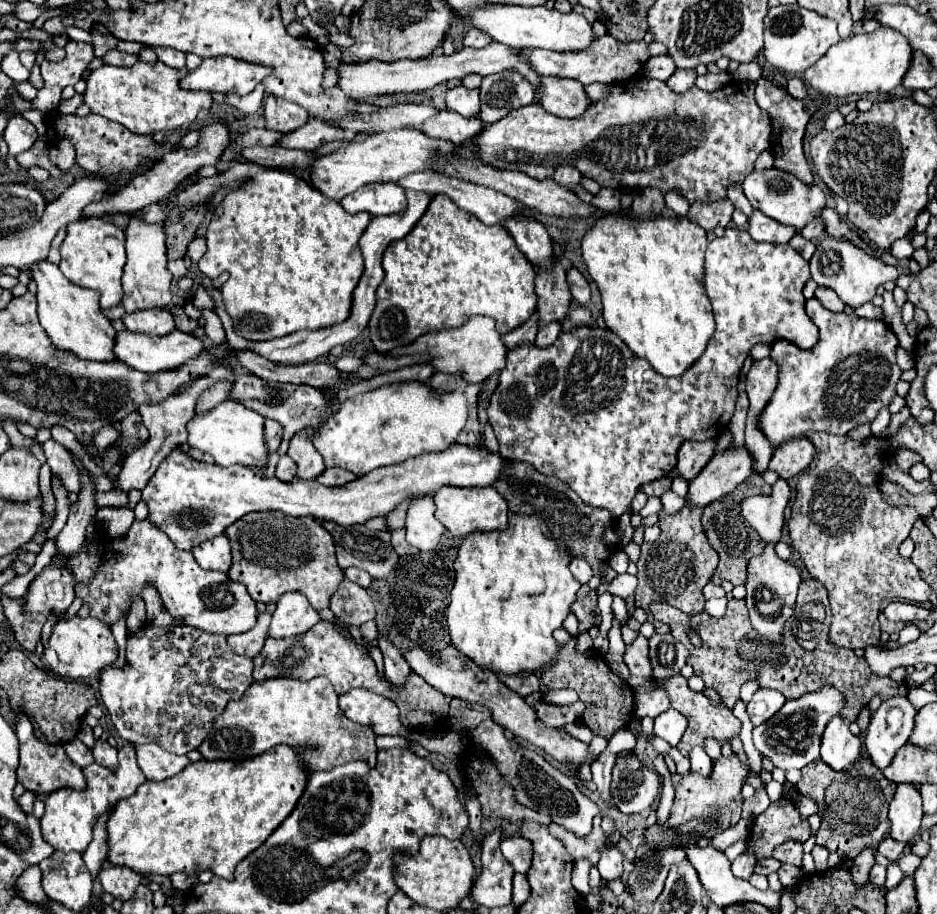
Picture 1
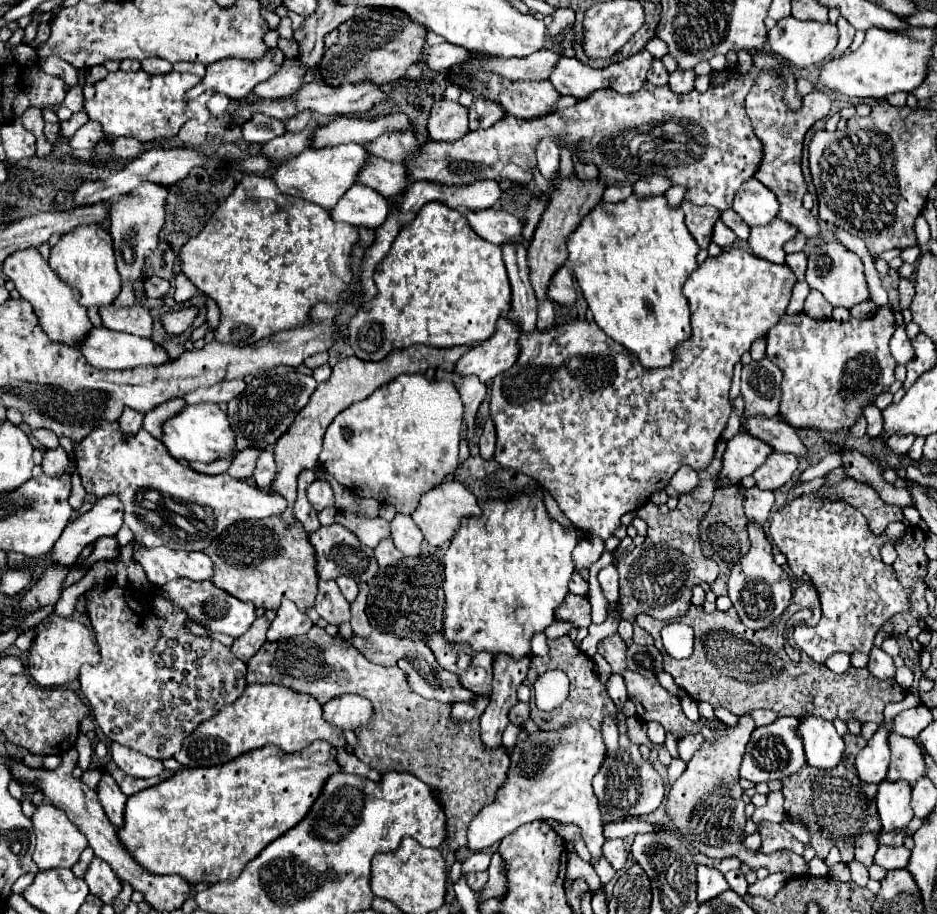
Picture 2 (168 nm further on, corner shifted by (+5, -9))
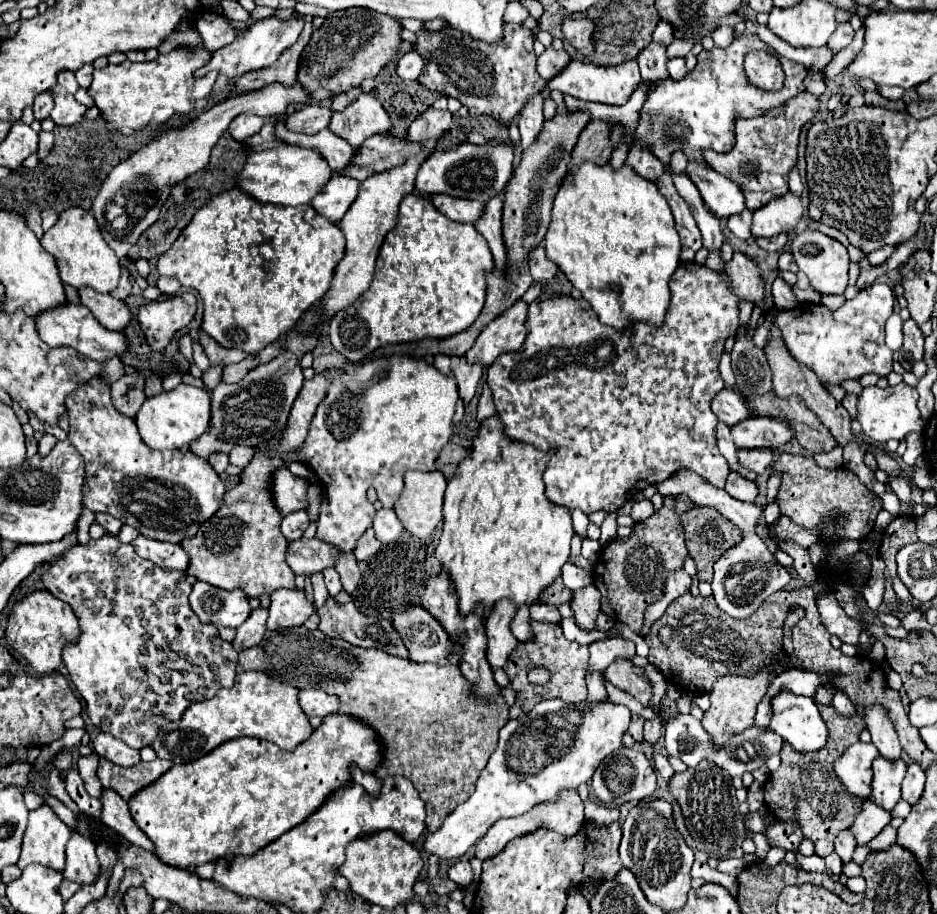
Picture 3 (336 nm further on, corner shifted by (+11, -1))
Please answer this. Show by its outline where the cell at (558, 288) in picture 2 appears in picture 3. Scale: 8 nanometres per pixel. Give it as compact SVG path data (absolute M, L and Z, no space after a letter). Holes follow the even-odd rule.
M538 244L536 250L532 250L532 252L528 254L528 266L530 266L532 278L538 280L538 282L548 282L548 280L554 278L556 272L558 272L558 266L546 258L542 244Z

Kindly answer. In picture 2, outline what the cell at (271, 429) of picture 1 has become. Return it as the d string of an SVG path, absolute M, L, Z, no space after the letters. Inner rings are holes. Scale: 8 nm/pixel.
M246 448L242 452L238 452L230 464L230 470L228 474L238 478L238 480L250 480L252 474L254 474L254 468L256 468L256 460L258 456L262 454L260 448Z

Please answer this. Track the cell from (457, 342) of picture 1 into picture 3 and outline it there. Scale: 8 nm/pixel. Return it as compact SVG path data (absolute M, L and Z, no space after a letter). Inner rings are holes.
M518 300L498 318L494 318L484 328L484 332L480 332L476 344L466 354L468 362L472 364L482 362L482 366L490 366L500 354L518 350L528 336L526 314L528 314L528 304L524 300Z

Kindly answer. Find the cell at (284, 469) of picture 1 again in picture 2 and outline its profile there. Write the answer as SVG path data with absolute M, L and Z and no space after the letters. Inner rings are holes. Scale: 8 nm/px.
M268 446L262 452L262 458L258 458L258 466L254 470L254 480L258 488L268 488L272 486L276 478L276 464L274 464L274 448Z

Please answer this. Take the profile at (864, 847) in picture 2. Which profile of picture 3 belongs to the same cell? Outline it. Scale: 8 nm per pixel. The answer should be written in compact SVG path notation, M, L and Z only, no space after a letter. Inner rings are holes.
M868 798L862 804L860 814L856 816L856 822L852 824L852 832L856 834L856 842L858 844L868 844L872 838L876 838L880 834L880 830L884 826L888 826L892 820L890 812L884 810L882 806L878 806L872 798Z

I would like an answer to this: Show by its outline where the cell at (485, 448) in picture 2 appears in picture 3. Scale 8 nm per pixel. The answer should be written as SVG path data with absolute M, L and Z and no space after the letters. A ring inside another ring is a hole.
M484 384L484 390L482 390L482 396L480 396L480 402L478 402L478 422L484 422L488 416L492 416L496 410L494 410L494 402L492 402L492 390Z

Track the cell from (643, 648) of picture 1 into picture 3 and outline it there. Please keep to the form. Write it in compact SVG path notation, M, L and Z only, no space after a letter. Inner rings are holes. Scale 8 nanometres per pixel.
M594 586L574 590L570 598L570 608L574 612L574 620L584 630L594 630L596 616L600 614L600 592Z

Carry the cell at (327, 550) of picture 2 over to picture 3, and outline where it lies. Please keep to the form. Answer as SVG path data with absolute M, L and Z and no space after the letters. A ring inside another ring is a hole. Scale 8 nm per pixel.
M300 538L288 544L286 564L294 570L294 574L314 574L330 568L332 562L336 562L336 554L340 554L340 550L320 542L318 538Z

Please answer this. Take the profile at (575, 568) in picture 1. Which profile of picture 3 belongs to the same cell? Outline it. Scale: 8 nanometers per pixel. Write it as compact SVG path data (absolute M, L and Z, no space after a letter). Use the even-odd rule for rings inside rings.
M566 562L562 566L562 580L564 580L564 586L568 586L568 590L580 590L592 584L592 572Z

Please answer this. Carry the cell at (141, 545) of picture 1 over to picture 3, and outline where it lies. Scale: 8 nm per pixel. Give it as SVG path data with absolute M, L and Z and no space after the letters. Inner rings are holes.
M194 582L190 606L200 622L214 624L216 628L238 628L250 614L250 604L242 590L228 592L208 586L206 582Z

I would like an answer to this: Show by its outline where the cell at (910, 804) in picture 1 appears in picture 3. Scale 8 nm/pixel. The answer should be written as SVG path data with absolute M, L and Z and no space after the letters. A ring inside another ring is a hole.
M876 756L872 770L872 800L884 806L884 810L892 810L900 800L900 784L906 774L906 764L904 760L888 760L884 756Z

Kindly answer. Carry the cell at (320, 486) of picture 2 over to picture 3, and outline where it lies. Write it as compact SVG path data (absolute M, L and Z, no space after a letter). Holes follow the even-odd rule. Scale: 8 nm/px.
M280 466L272 474L272 500L280 516L306 508L306 480L296 478L288 468Z

